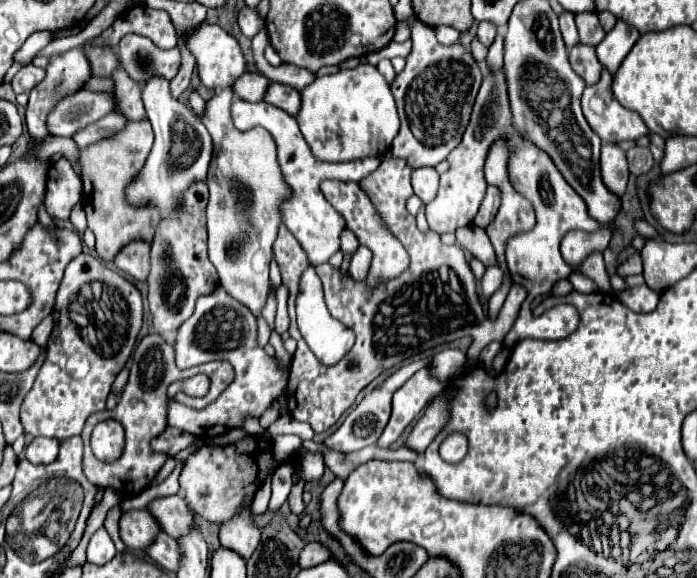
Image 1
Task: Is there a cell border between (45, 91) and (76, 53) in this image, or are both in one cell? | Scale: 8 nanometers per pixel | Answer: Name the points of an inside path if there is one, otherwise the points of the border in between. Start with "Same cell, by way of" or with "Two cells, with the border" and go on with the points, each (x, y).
Same cell, by way of (67, 84)

